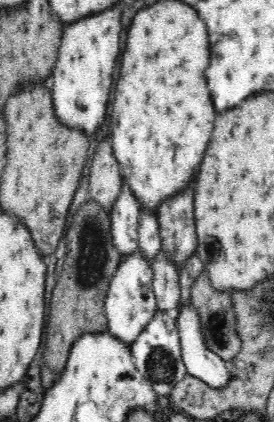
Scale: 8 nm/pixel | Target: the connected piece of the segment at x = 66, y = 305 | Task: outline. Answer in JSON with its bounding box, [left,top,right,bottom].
[41,203,121,392]

